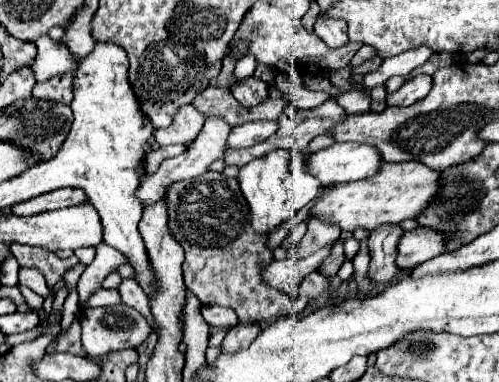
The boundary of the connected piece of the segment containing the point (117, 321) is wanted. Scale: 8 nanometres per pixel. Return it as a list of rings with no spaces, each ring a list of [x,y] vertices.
[[[127,305],[85,309],[81,313],[81,329],[83,329],[83,347],[91,357],[105,357],[121,349],[137,349],[143,341],[147,341],[149,333],[153,331],[149,321],[141,313]]]

